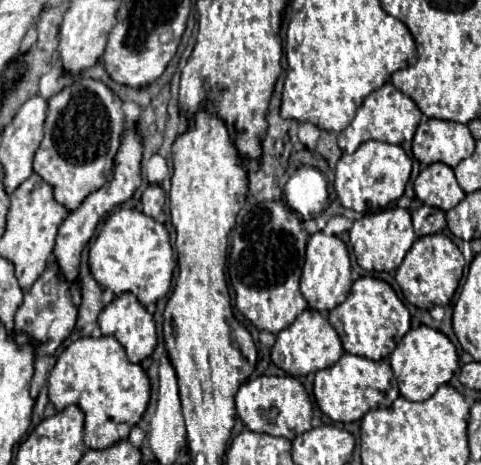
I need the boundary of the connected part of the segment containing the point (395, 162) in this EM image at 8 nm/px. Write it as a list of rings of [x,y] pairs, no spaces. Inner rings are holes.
[[[368,140],[354,154],[342,154],[334,168],[334,190],[342,206],[350,210],[382,210],[404,194],[404,186],[410,179],[411,170],[412,159],[404,152],[402,146]]]

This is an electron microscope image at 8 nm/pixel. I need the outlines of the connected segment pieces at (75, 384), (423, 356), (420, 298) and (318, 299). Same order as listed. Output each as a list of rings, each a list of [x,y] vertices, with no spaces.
[[[100,336],[100,338],[78,338],[72,342],[56,360],[56,366],[48,378],[48,398],[56,406],[56,410],[64,410],[70,404],[76,404],[86,414],[86,430],[84,442],[88,448],[108,448],[122,438],[128,438],[130,428],[140,422],[148,400],[150,400],[150,378],[140,364],[132,364],[122,348],[122,344],[114,336]]]
[[[422,324],[416,330],[412,328],[400,340],[400,344],[396,344],[390,356],[390,366],[398,380],[400,394],[406,400],[420,402],[420,400],[428,400],[438,390],[438,386],[446,384],[452,378],[452,374],[458,368],[458,354],[456,354],[456,346],[450,342],[446,334]]]
[[[430,234],[418,238],[408,254],[404,256],[404,262],[396,270],[396,282],[404,294],[404,298],[418,306],[418,308],[428,308],[432,306],[446,306],[462,278],[464,270],[464,256],[458,250],[458,246],[446,236],[446,234]]]
[[[316,232],[308,240],[302,278],[300,278],[300,290],[304,298],[308,300],[308,306],[318,312],[328,312],[334,306],[342,304],[350,292],[352,278],[350,278],[350,256],[346,244],[338,236],[328,236],[324,232]]]

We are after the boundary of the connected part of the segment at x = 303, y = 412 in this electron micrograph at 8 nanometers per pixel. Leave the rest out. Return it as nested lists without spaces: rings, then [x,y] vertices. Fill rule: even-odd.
[[[260,376],[256,380],[248,380],[240,386],[236,392],[236,410],[242,422],[252,430],[252,432],[266,432],[270,436],[284,436],[288,440],[294,440],[296,436],[308,432],[312,426],[312,404],[308,398],[306,388],[302,382],[294,376]],[[278,408],[278,418],[276,424],[268,424],[262,418],[264,410]]]

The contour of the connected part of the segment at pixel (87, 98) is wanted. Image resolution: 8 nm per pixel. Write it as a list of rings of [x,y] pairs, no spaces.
[[[78,78],[50,98],[44,140],[34,156],[34,172],[54,186],[54,196],[62,206],[76,210],[90,192],[106,184],[122,130],[122,100],[100,80]]]

